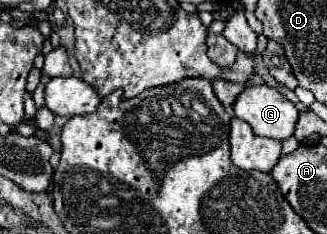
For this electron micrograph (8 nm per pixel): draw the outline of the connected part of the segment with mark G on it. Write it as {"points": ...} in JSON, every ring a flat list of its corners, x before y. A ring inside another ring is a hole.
{"points":[[267,85,247,87,233,105,235,117,247,121,255,135,285,141,295,133,299,111,291,101]]}

